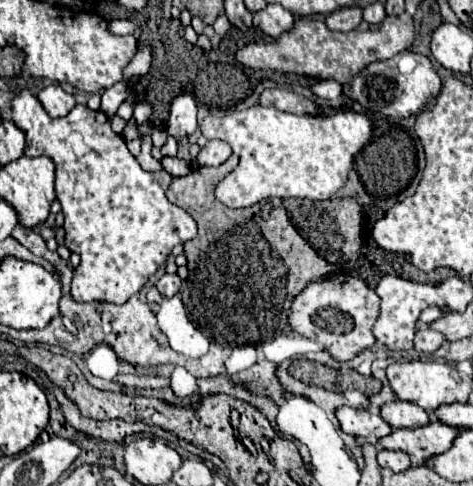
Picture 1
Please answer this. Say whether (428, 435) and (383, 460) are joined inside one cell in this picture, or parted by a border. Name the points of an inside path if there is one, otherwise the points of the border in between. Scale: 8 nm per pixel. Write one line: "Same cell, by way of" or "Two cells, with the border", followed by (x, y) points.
Two cells, with the border (379, 448), (405, 452), (405, 454), (408, 454), (410, 456), (410, 459), (414, 465)

